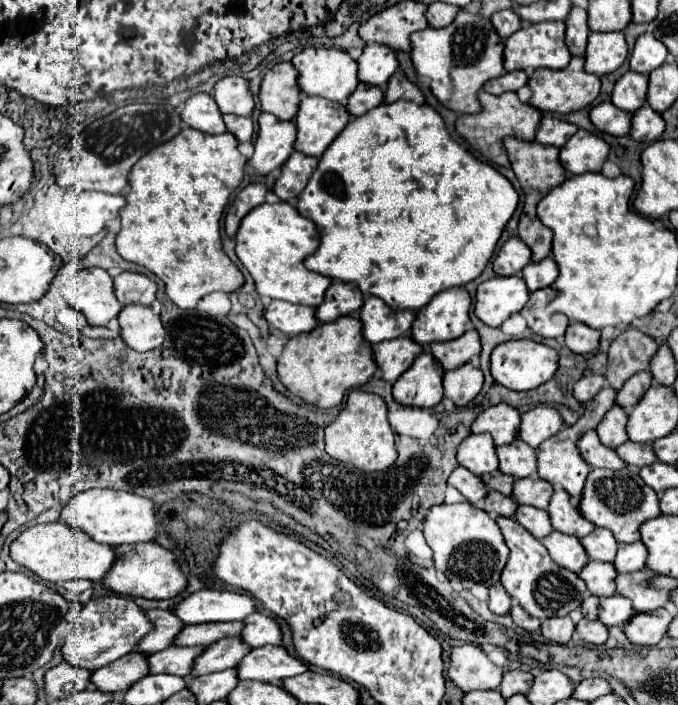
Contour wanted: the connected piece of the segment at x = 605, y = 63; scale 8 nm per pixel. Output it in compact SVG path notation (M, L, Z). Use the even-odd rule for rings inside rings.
M591 33L585 55L585 71L593 75L609 75L627 59L627 43L623 33Z

